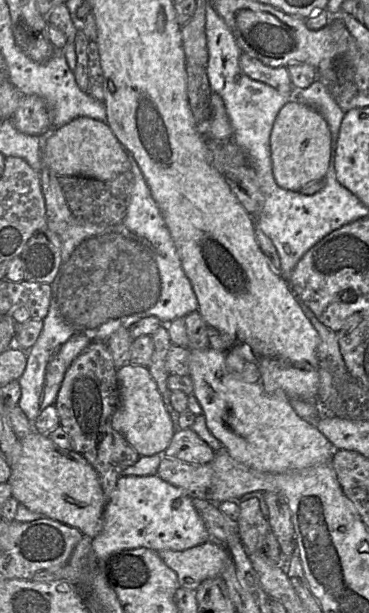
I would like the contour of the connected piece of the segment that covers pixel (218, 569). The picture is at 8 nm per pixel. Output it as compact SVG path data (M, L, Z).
M209 541L183 551L157 551L164 563L178 577L180 587L197 590L206 579L222 576L231 562L231 556L223 542Z

